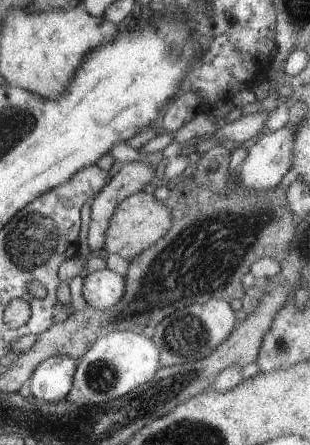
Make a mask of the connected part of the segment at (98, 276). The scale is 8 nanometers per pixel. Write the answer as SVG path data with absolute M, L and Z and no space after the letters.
M110 269L90 272L83 278L81 292L88 307L108 310L124 294L124 278Z

